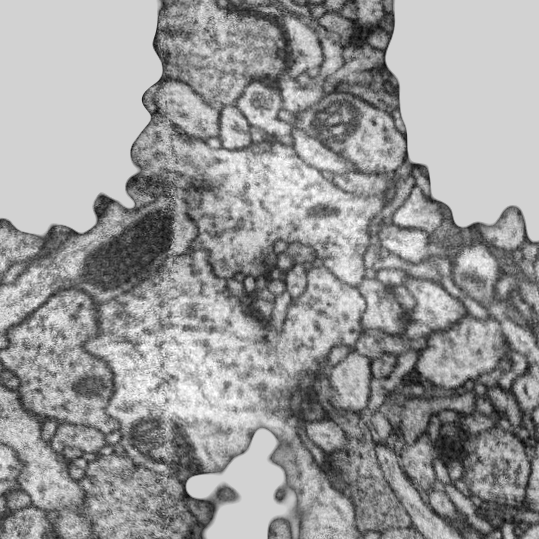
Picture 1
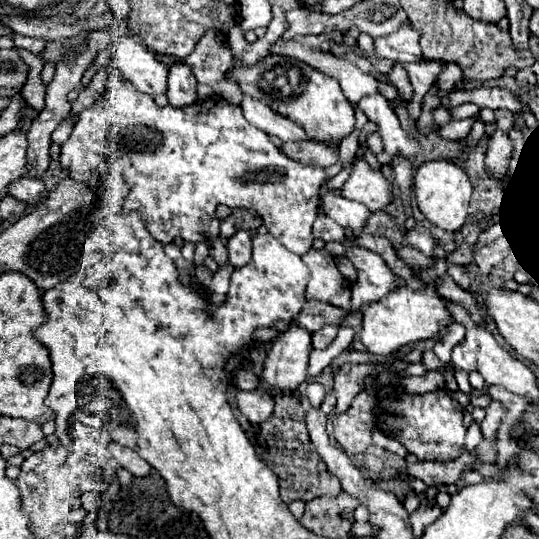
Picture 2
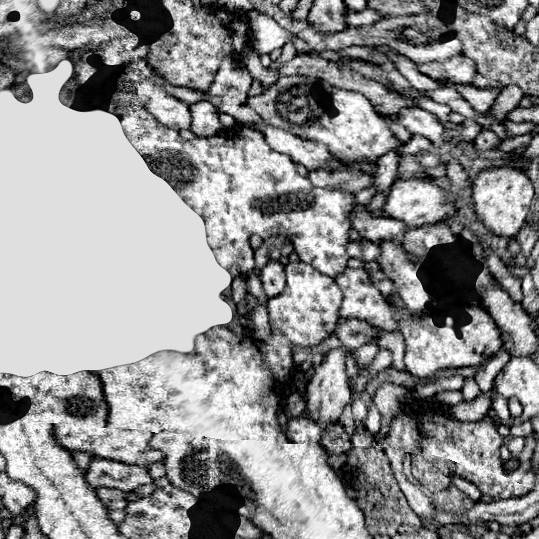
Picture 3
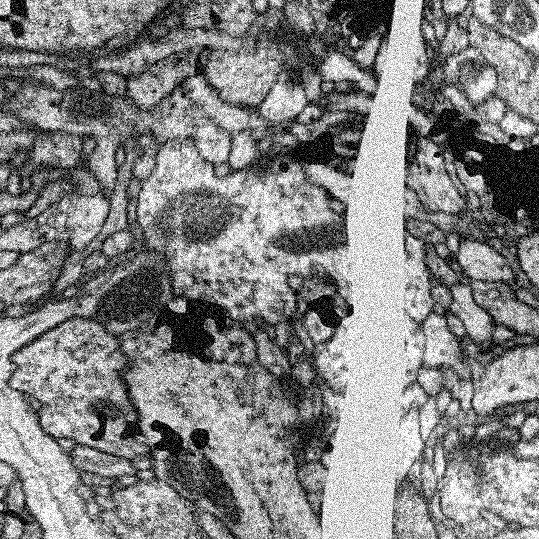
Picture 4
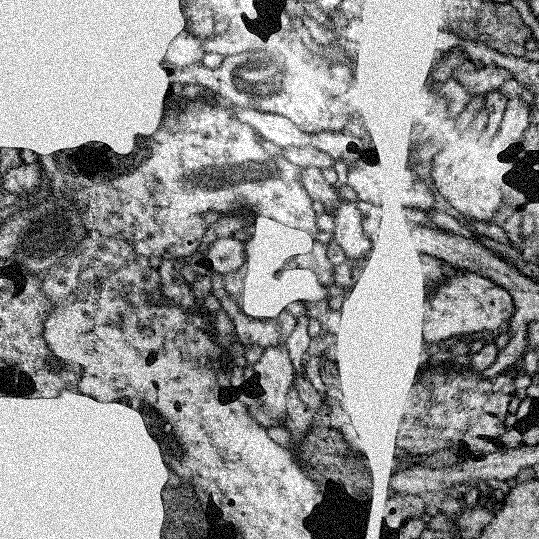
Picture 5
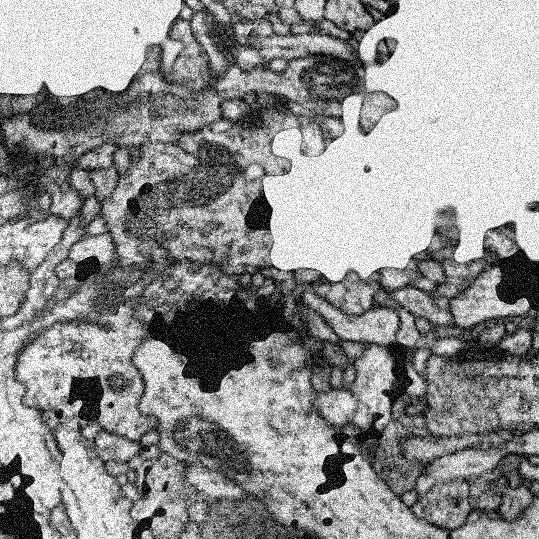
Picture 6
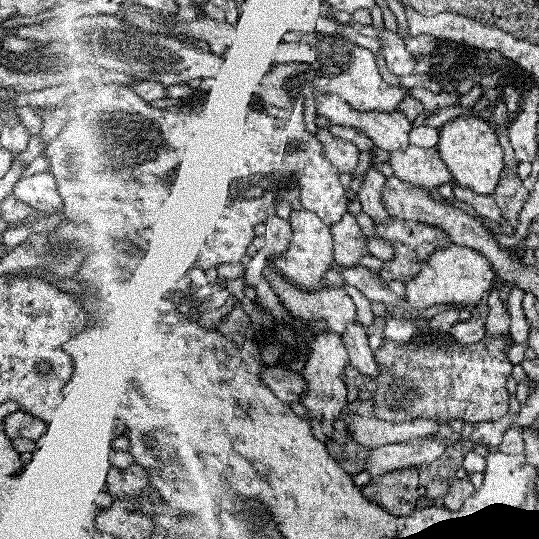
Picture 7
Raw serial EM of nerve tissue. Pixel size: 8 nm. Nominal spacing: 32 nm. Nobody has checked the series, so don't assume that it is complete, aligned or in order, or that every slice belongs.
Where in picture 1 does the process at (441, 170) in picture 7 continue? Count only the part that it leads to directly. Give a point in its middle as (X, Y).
(418, 213)

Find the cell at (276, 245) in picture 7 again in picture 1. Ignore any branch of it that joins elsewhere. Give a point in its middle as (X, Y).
(296, 280)

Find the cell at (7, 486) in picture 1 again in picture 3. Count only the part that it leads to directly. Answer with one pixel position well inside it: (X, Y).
(13, 538)

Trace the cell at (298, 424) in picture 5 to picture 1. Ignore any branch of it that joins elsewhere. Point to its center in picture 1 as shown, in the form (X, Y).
(350, 384)

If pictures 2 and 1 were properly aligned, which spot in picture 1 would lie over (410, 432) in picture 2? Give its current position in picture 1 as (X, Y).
(475, 474)

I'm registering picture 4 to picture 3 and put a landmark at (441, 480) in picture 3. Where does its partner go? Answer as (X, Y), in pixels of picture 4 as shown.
(467, 511)

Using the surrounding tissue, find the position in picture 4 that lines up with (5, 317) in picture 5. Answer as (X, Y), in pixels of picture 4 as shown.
(80, 370)

